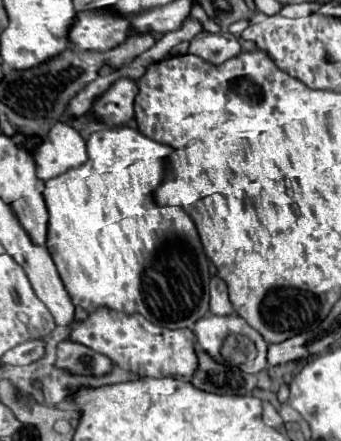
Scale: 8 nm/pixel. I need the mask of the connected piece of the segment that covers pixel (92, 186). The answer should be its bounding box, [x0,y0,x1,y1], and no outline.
[43,127,209,329]

